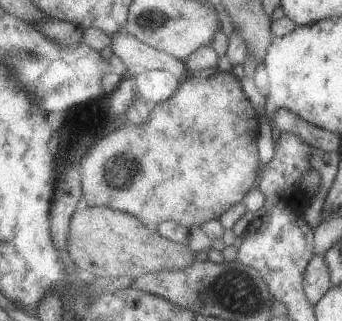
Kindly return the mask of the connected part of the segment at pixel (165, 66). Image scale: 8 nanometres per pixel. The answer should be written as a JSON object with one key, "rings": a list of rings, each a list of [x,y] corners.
{"rings":[[[125,29],[114,35],[112,49],[126,67],[127,75],[134,78],[149,70],[167,70],[179,79],[189,76],[183,59],[141,43]]]}

